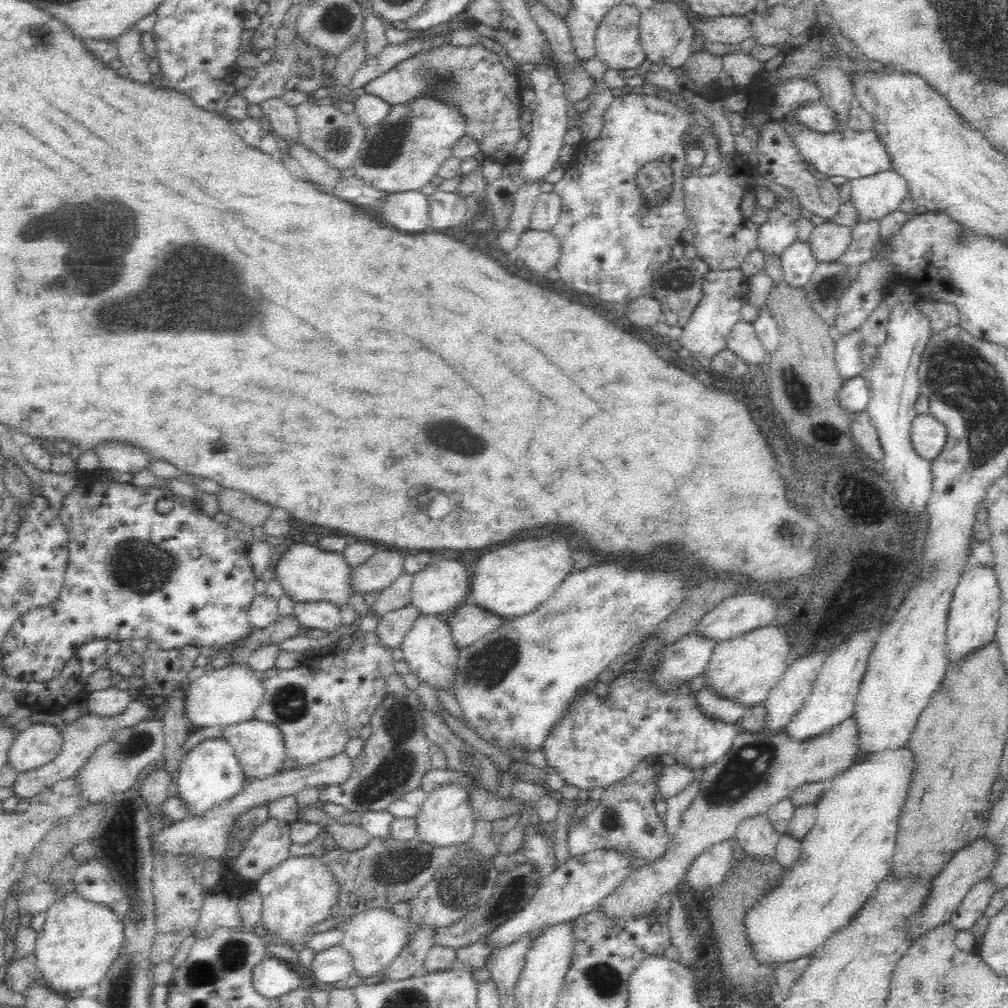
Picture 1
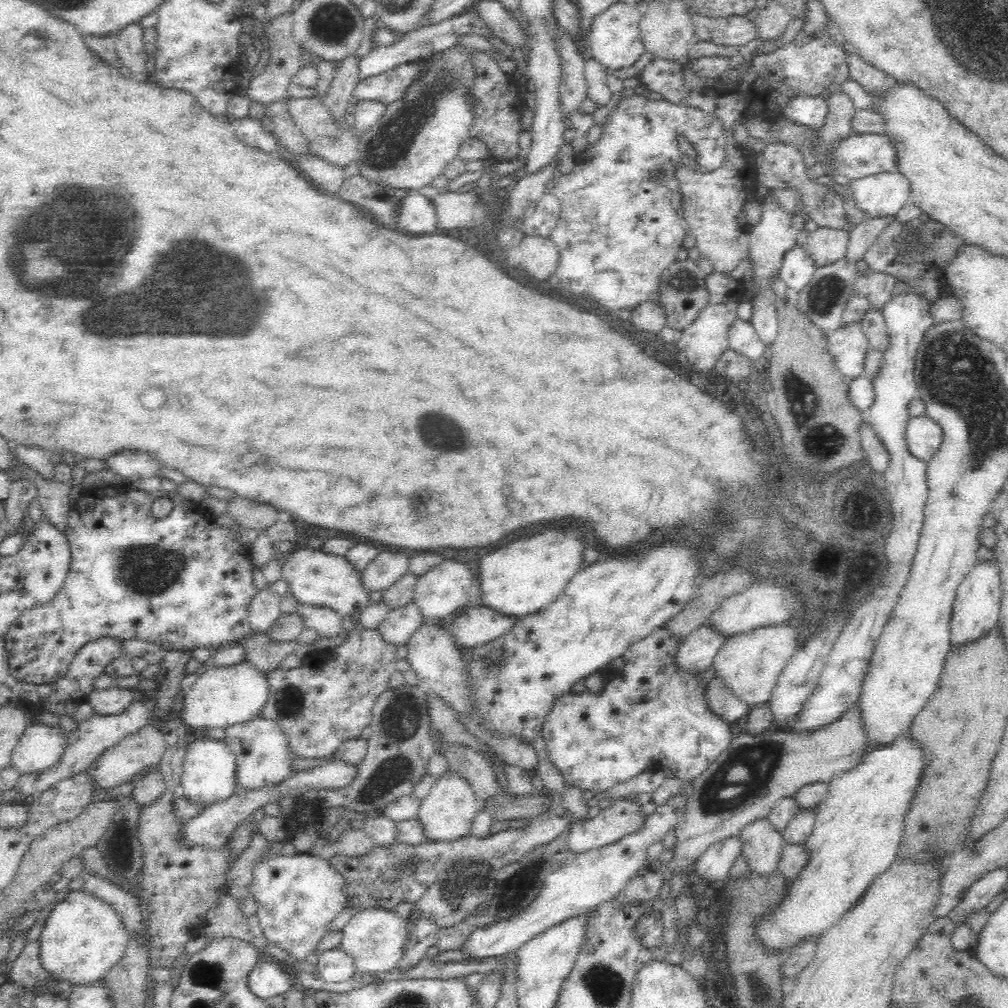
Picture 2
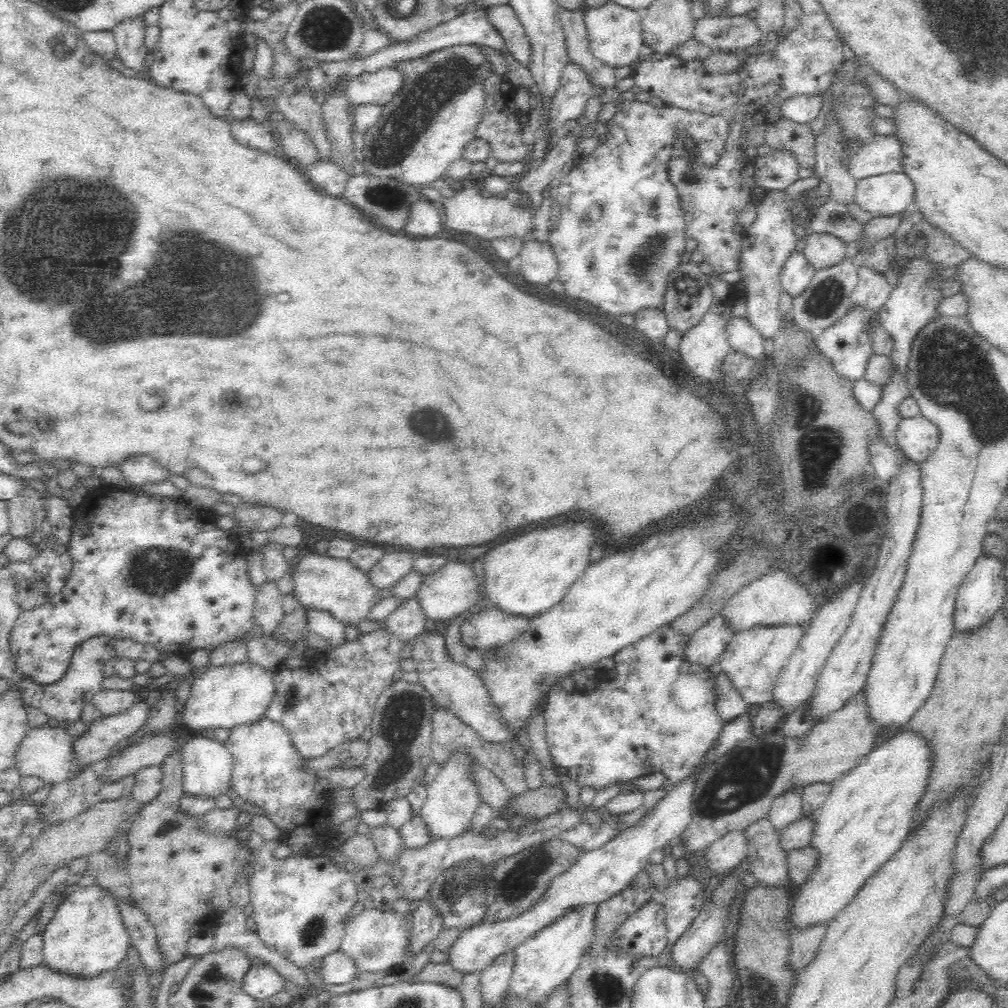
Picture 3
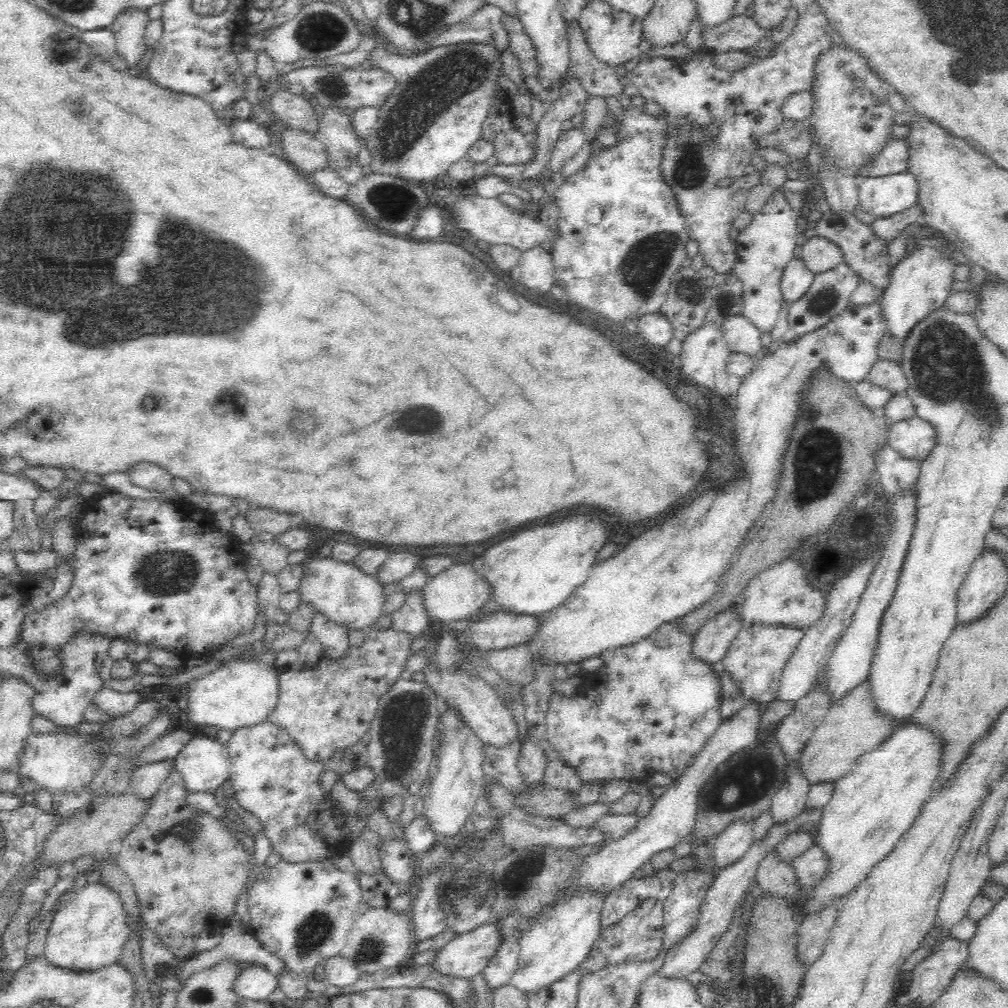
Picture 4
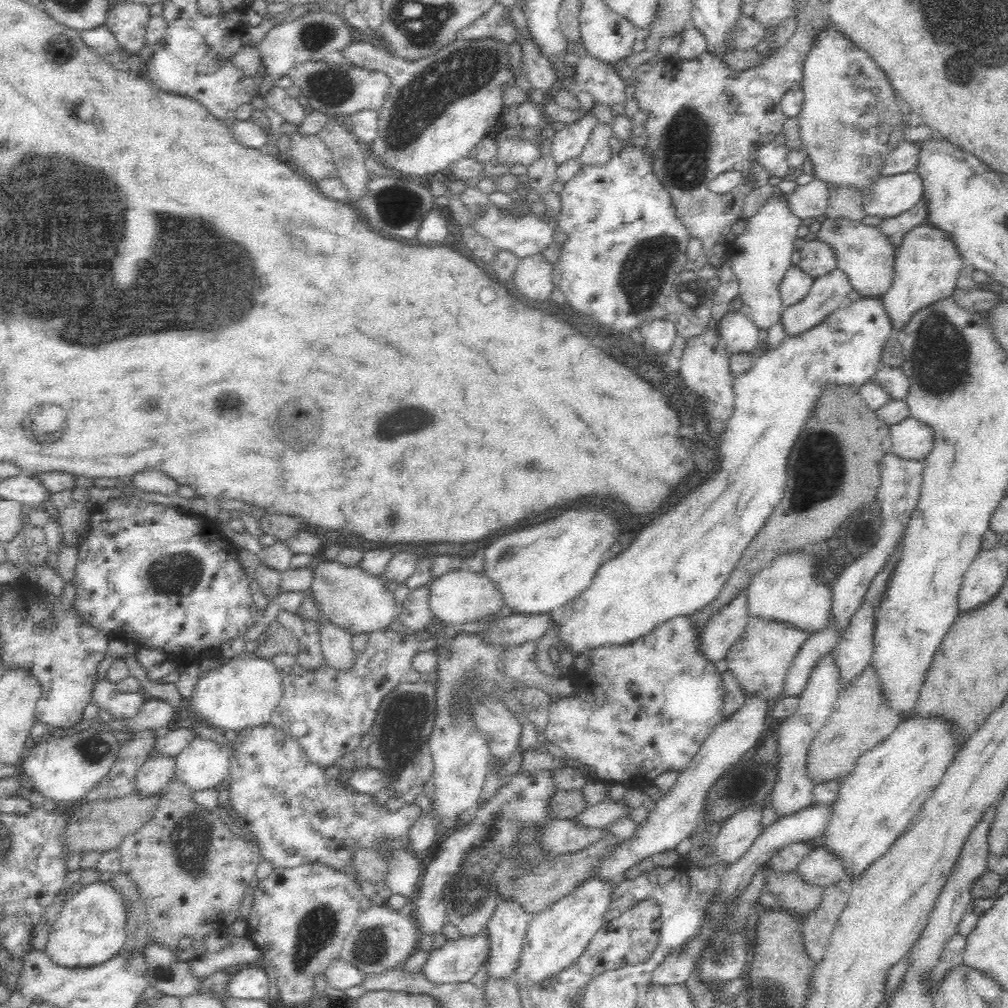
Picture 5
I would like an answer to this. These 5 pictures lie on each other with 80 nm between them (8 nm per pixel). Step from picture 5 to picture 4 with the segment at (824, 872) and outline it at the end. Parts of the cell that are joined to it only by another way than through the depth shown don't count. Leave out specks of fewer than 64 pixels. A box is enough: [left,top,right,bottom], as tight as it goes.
[789,845,824,888]

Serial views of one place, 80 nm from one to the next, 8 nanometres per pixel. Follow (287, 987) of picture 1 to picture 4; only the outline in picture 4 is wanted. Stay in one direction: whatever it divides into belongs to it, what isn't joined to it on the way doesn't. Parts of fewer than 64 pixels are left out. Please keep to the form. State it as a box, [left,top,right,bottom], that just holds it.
[236,964,280,1002]

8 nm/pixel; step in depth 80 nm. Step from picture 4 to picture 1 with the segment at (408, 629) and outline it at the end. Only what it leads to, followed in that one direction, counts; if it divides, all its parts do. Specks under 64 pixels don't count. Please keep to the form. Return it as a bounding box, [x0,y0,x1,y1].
[375,604,419,649]

